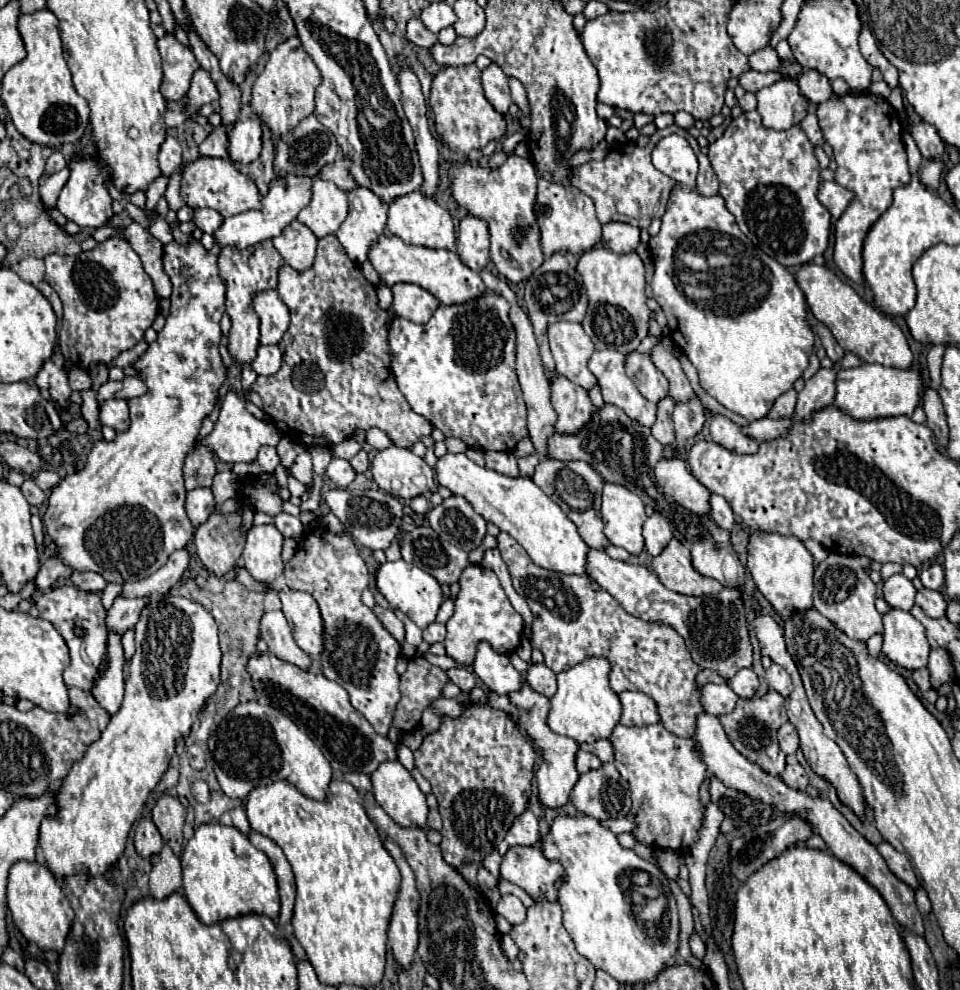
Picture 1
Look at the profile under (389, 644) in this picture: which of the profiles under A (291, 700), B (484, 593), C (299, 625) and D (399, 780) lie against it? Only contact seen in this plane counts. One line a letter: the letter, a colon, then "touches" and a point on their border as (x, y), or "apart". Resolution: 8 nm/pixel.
A: touches (352, 704)
B: apart
C: touches (319, 613)
D: apart

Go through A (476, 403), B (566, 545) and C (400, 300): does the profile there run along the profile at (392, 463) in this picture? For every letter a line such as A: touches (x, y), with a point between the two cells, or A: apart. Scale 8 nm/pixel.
A: apart
B: touches (435, 478)
C: apart

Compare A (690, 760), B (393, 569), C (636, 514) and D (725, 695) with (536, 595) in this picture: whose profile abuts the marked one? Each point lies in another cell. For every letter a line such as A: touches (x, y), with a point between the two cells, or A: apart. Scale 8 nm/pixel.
A: touches (674, 733)
B: apart
C: apart
D: touches (701, 700)

